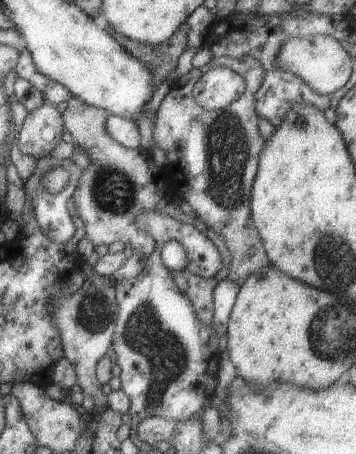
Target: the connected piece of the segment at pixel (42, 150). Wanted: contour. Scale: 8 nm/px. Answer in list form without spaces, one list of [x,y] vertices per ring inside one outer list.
[[[44,102],[40,108],[28,112],[17,136],[18,149],[29,158],[38,160],[49,157],[50,152],[62,141],[64,130],[63,117],[56,106]]]

